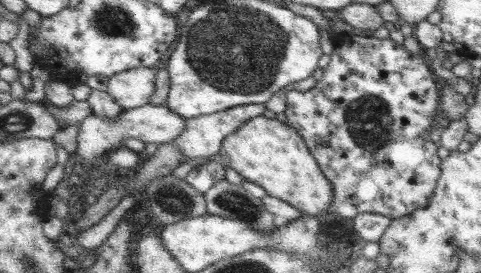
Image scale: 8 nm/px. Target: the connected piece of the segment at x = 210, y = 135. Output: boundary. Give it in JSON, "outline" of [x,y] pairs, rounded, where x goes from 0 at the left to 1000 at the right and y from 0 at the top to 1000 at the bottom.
{"outline":[[[520,377],[385,440],[376,491],[360,524],[387,590],[455,575],[468,502],[489,484],[505,447],[547,421],[551,403],[551,381]]]}

